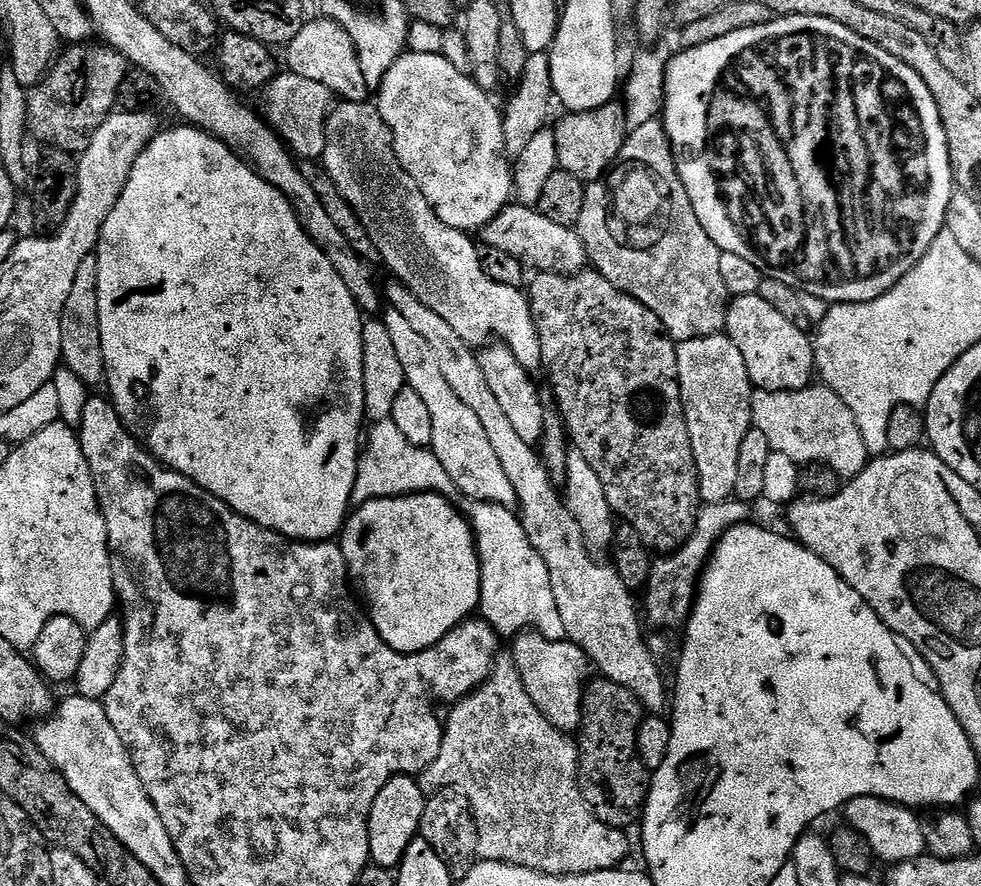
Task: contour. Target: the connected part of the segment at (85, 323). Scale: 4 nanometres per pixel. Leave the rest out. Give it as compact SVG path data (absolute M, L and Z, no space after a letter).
M95 255L88 256L74 274L74 287L61 318L62 322L62 364L87 386L103 385L106 380L102 334L98 318L98 262Z

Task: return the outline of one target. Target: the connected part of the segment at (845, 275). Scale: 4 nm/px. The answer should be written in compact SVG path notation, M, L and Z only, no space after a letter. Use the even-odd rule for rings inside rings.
M776 16L766 26L734 30L734 34L718 38L718 42L706 42L706 46L694 46L677 52L665 70L662 123L672 147L676 169L682 178L682 186L686 186L686 194L690 194L690 206L694 206L694 214L698 214L702 230L710 234L721 252L738 254L738 258L746 258L746 262L758 266L761 277L786 282L786 286L797 292L814 294L827 300L829 305L865 304L878 299L881 292L893 288L923 258L936 235L945 231L950 198L954 191L951 179L936 180L936 164L932 161L932 128L928 125L928 116L920 105L920 96L915 87L917 85L891 59L873 51L866 38L846 34L838 22L821 16ZM831 44L849 60L849 64L840 68L844 77L836 84L836 109L832 112L832 120L836 123L836 148L840 151L836 156L840 196L828 181L828 172L820 165L819 156L820 147L828 136L828 103L832 100ZM840 208L844 212L852 208L852 228L844 224Z

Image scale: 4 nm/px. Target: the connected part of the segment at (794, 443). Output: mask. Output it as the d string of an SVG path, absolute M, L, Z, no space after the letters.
M809 386L797 392L762 392L752 394L752 427L762 430L773 452L794 458L801 466L825 464L841 478L857 476L870 457L866 442L862 442L862 430L850 414L850 406L827 386Z

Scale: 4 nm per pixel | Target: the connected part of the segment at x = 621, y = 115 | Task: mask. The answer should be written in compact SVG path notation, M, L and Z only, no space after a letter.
M613 102L598 106L598 110L568 112L554 125L554 131L559 171L585 182L603 180L626 142L625 105Z

